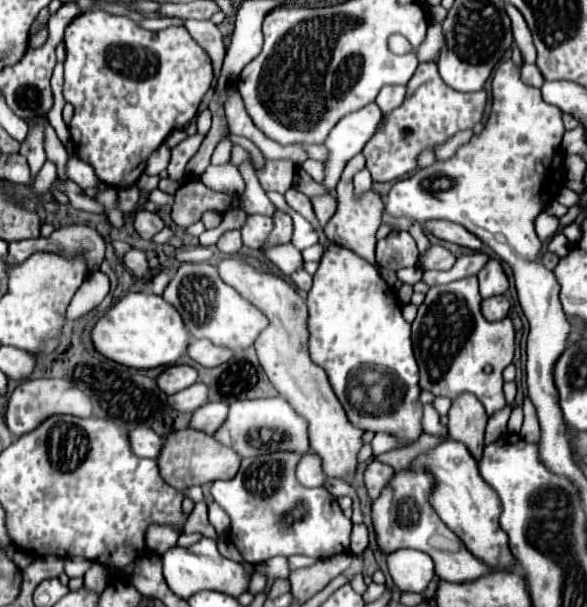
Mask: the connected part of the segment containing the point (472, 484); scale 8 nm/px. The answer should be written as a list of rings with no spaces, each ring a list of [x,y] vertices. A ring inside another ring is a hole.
[[[444,440],[438,446],[420,452],[410,462],[410,470],[428,472],[434,478],[434,488],[428,494],[430,506],[474,556],[482,556],[482,560],[494,566],[494,570],[508,570],[514,564],[514,558],[508,550],[508,536],[498,524],[498,496],[480,478],[478,463],[470,456],[470,452],[466,452],[464,444]]]

